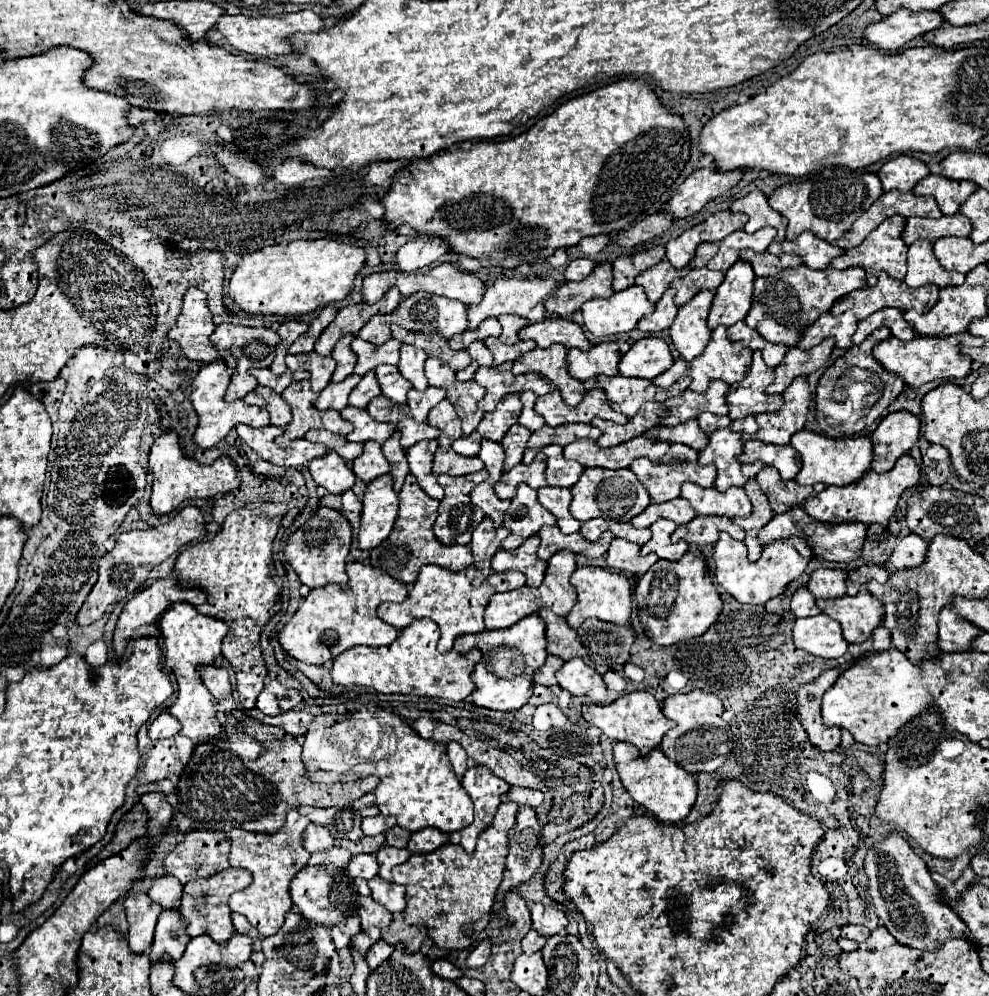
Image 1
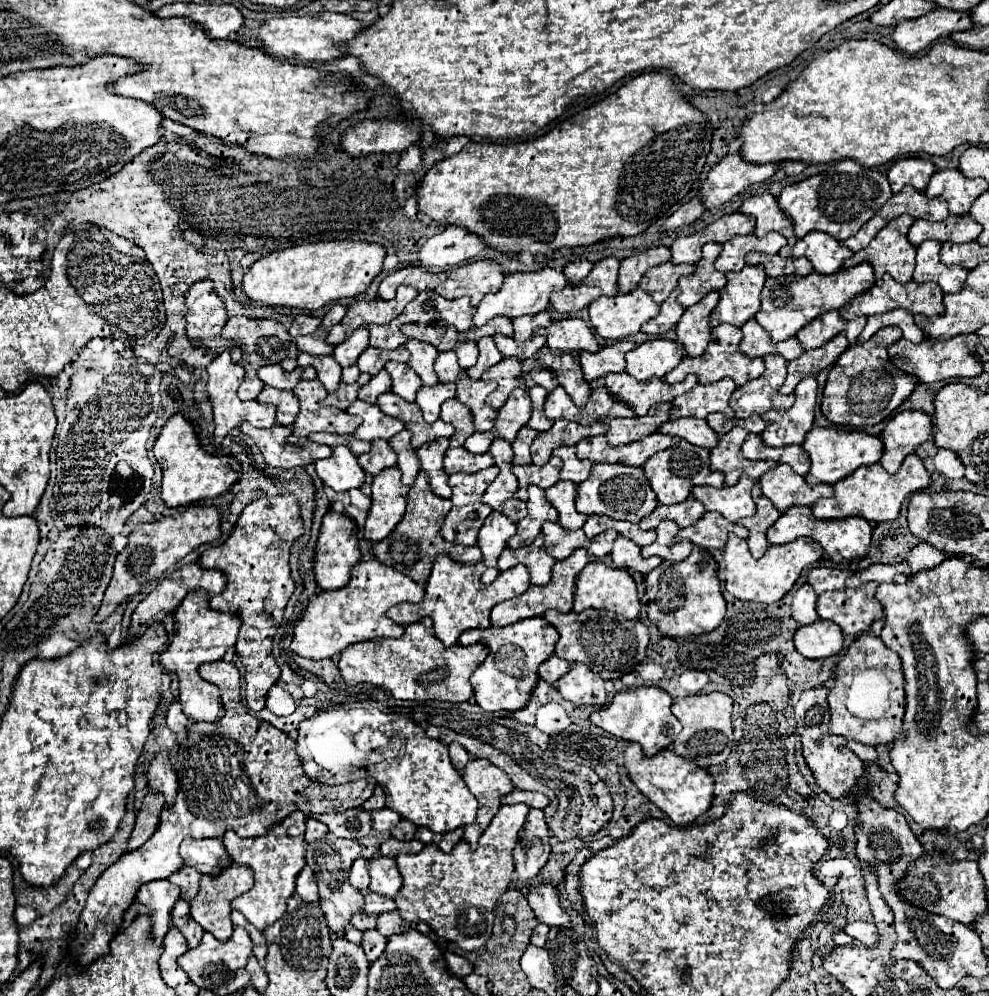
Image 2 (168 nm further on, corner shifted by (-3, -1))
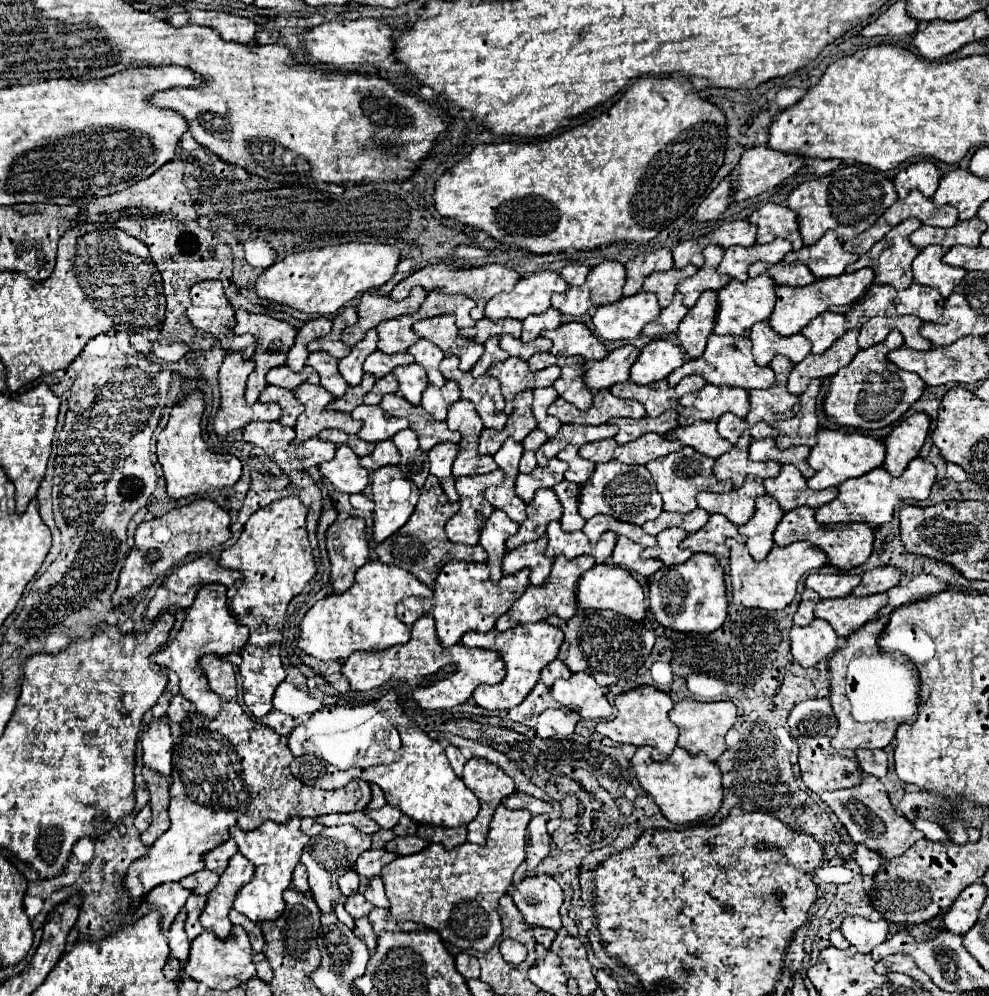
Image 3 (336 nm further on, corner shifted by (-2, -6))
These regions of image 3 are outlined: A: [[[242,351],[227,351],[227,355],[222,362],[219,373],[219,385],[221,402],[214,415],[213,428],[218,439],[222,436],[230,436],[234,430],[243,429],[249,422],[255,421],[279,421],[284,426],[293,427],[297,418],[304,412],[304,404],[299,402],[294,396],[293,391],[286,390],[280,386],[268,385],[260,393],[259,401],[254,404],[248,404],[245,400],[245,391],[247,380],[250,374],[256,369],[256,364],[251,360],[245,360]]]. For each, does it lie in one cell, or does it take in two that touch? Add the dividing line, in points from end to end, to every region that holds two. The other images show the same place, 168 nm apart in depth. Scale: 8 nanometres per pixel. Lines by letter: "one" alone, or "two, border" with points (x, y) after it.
A: two, border (258, 401), (273, 401), (277, 403), (280, 407), (279, 420)

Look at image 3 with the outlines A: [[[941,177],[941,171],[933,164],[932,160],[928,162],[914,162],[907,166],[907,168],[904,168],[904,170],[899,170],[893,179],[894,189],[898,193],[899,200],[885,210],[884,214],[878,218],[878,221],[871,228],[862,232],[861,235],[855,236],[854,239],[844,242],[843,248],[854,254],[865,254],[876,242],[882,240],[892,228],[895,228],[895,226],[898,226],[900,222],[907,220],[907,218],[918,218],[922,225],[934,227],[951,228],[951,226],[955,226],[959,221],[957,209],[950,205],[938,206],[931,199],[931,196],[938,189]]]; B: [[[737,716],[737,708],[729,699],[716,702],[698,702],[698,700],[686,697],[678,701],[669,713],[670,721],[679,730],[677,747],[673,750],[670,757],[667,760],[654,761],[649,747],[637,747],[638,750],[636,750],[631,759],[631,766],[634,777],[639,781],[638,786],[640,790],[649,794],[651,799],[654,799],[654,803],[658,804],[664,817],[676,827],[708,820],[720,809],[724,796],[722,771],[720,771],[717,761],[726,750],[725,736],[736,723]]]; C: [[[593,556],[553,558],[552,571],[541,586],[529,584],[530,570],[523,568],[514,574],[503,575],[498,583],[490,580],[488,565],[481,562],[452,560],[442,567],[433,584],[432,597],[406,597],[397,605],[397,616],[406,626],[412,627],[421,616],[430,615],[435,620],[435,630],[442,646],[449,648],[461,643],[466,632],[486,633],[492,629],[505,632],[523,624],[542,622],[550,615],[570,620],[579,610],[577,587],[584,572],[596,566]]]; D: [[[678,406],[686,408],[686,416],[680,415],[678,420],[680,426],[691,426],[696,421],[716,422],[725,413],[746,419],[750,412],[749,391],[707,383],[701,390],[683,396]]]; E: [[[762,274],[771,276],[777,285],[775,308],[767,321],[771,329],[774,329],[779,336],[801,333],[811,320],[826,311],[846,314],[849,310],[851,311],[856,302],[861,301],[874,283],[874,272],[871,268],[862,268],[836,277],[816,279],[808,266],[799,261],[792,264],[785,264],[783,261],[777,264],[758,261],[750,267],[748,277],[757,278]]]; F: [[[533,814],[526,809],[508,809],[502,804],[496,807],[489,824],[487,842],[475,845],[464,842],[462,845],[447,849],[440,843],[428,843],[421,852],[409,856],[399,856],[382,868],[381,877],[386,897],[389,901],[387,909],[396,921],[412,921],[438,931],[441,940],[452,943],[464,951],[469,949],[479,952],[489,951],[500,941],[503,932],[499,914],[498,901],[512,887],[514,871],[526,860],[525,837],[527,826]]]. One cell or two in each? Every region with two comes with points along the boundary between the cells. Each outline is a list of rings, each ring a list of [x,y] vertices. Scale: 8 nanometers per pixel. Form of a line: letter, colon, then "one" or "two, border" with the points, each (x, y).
A: two, border (930, 198), (915, 188), (899, 199)
B: two, border (677, 747), (683, 747), (689, 752), (702, 752), (710, 760), (716, 762)
C: two, border (529, 584), (515, 602), (495, 622), (495, 628)
D: one
E: two, border (817, 279), (803, 286), (777, 286)
F: one

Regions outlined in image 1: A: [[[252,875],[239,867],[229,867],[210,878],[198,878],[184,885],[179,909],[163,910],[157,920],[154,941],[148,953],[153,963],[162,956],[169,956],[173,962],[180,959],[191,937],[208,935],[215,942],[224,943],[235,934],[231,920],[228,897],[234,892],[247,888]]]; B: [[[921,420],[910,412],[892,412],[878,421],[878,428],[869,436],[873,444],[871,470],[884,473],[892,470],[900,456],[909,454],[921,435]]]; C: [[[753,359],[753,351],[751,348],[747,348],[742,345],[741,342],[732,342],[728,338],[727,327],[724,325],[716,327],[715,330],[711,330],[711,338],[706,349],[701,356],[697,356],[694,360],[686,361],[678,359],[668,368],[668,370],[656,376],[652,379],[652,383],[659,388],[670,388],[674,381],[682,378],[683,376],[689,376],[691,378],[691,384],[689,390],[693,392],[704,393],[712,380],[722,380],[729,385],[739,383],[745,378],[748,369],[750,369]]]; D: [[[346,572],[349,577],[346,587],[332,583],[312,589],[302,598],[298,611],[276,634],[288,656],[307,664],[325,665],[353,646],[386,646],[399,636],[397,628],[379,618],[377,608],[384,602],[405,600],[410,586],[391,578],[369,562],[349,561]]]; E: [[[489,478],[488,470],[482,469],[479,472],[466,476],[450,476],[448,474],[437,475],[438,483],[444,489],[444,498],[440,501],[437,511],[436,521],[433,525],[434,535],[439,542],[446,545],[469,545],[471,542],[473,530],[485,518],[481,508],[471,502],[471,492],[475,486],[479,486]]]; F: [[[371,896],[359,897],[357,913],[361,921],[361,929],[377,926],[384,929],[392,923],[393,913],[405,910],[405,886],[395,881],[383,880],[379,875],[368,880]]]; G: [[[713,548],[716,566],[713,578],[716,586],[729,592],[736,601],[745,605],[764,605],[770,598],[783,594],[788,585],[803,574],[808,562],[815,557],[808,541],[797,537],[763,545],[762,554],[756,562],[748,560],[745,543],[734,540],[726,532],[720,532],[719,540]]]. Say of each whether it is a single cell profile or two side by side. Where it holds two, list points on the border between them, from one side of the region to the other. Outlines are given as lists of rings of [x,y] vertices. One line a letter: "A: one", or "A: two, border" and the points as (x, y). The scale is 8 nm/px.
A: two, border (179, 908), (182, 920), (186, 924), (186, 930), (191, 936)
B: one
C: one
D: one
E: one
F: two, border (371, 896), (375, 901), (393, 912)
G: one

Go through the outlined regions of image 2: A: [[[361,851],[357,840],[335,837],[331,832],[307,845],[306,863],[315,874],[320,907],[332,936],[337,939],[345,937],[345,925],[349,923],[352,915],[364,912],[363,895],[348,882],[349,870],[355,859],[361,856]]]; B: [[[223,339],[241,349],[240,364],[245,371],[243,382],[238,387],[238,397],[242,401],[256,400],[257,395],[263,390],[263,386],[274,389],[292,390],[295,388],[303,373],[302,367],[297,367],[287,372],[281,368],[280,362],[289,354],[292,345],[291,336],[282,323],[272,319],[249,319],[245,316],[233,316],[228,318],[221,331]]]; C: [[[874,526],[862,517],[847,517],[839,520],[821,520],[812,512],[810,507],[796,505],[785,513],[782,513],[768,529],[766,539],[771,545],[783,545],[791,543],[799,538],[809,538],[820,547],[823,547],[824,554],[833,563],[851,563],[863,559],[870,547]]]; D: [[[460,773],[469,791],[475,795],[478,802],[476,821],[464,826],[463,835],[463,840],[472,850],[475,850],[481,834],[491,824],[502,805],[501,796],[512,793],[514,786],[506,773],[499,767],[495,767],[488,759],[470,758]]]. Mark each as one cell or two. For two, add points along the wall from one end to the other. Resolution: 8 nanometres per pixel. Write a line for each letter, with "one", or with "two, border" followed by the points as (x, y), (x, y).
A: one
B: two, border (279, 364), (265, 364), (256, 371), (258, 378), (264, 384)
C: one
D: one

